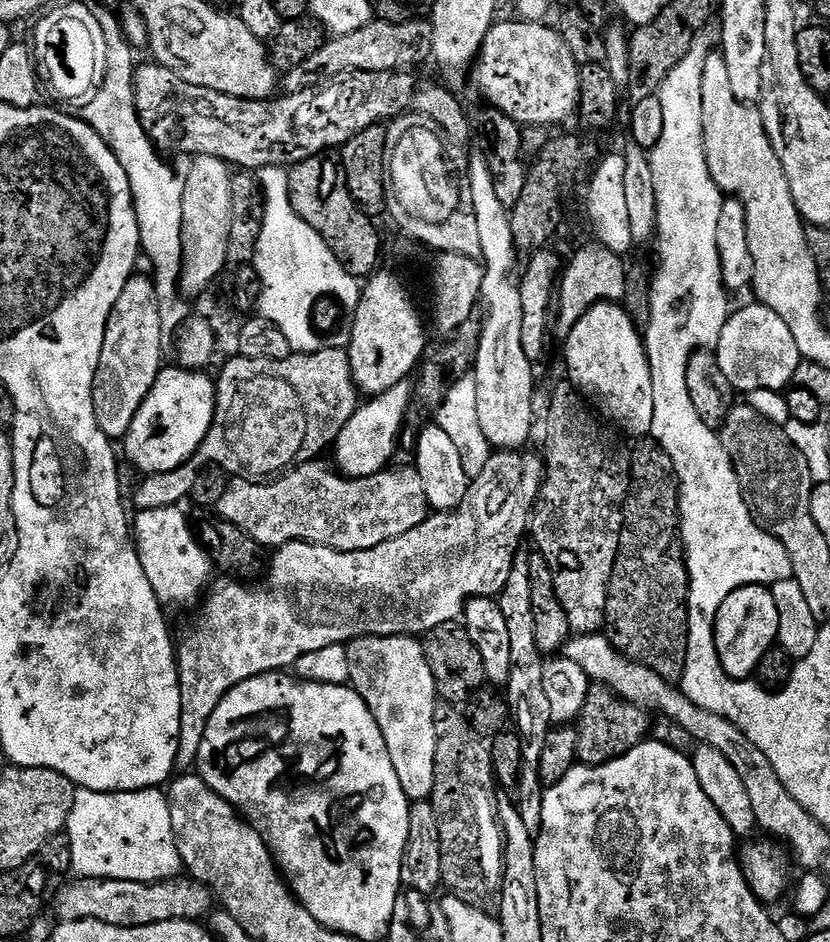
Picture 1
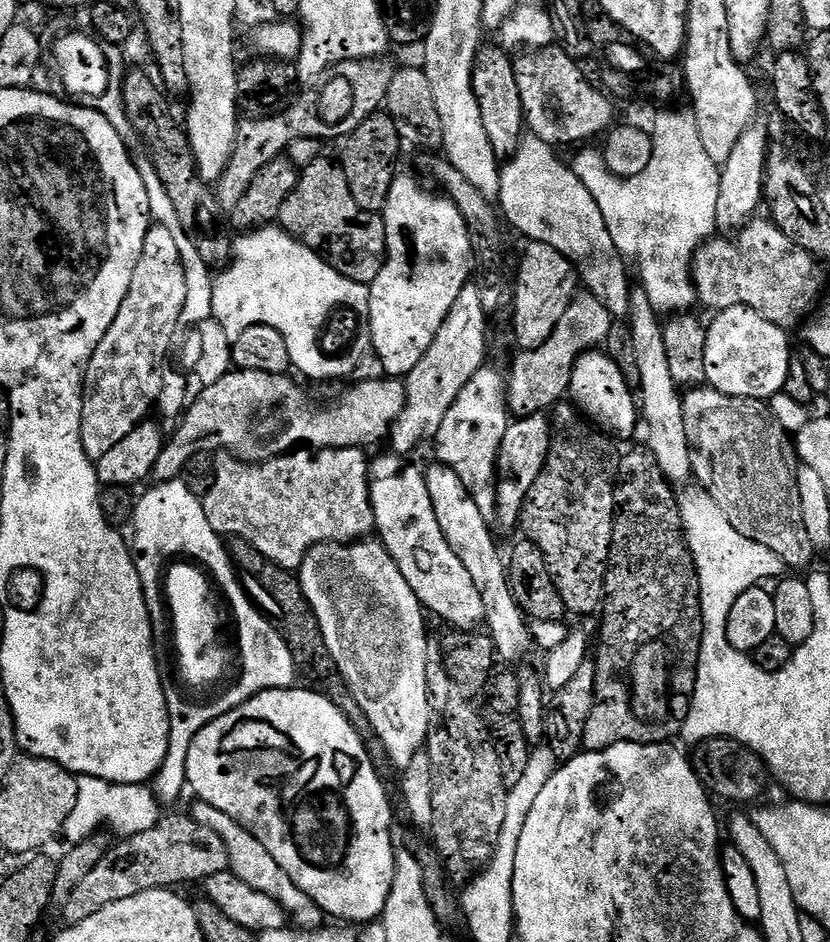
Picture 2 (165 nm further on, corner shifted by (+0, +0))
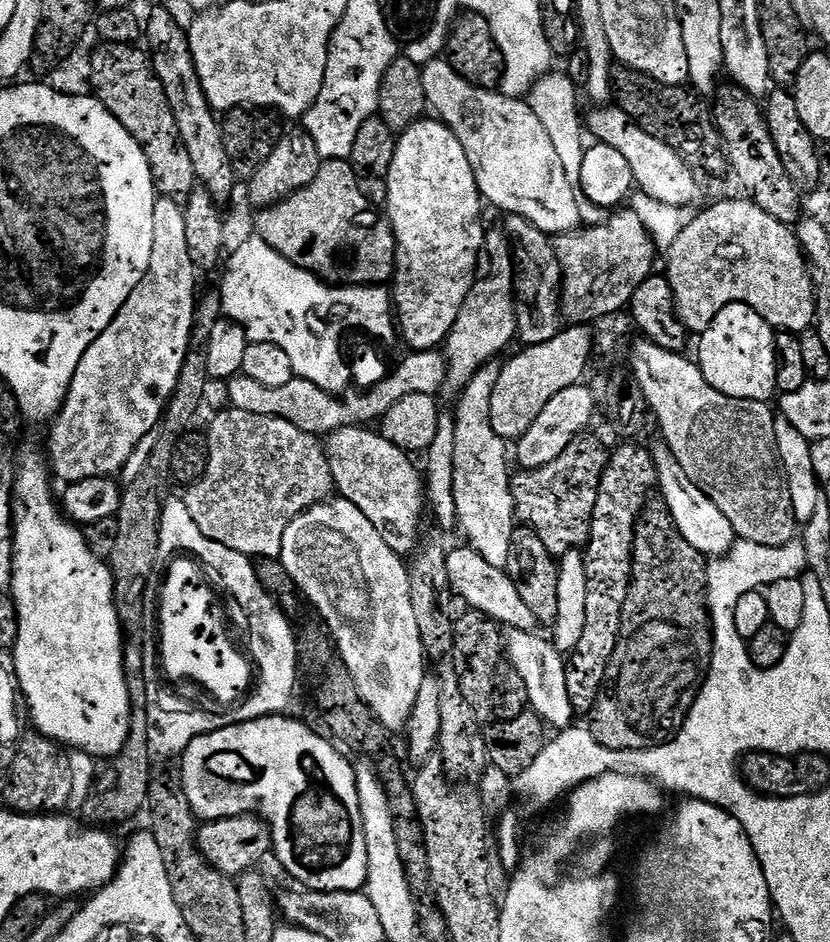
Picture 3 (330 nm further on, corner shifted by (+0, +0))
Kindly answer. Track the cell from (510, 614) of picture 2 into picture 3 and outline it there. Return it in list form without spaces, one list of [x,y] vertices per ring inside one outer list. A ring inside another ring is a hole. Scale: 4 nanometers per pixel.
[[[509,631],[506,636],[506,656],[522,681],[526,684],[526,694],[531,711],[537,712],[545,725],[563,730],[573,723],[574,711],[566,692],[565,657],[557,650],[551,639],[540,637],[536,632]]]

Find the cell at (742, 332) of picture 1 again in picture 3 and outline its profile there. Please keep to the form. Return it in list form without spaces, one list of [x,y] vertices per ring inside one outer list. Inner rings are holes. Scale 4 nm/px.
[[[731,304],[714,318],[708,328],[699,333],[698,363],[706,382],[722,394],[739,400],[771,401],[777,395],[774,350],[776,332],[750,306]]]

